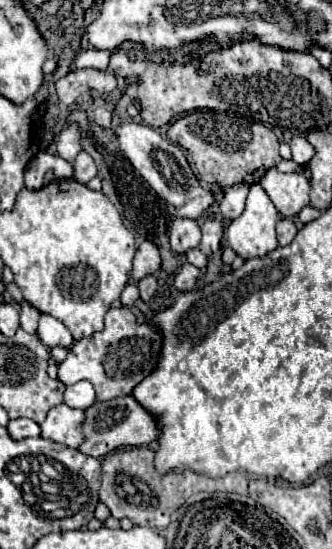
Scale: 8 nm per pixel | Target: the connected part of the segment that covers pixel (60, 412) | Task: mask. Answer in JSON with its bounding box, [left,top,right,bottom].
[42,403,86,447]

